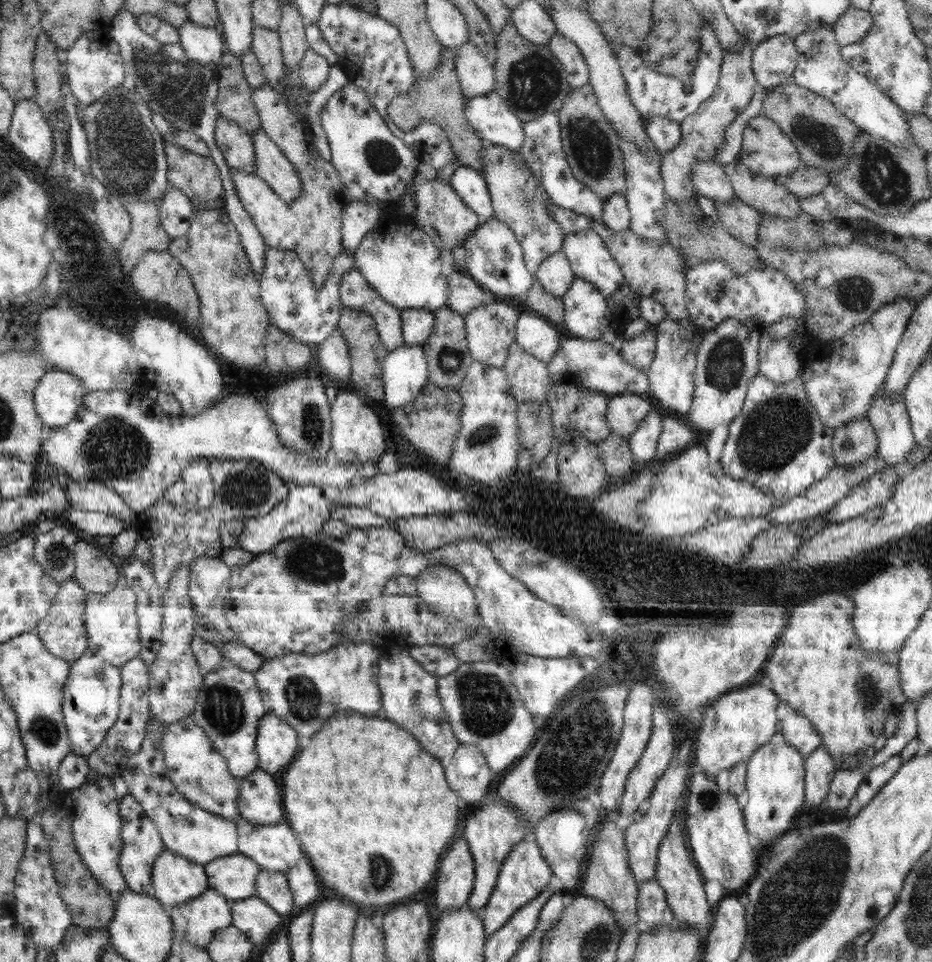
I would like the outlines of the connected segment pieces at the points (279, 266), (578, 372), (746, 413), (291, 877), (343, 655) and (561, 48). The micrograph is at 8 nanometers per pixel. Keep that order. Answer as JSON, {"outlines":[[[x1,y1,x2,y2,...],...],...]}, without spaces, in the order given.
{"outlines":[[[268,246,265,267,258,277,261,288,259,295,267,310,269,322,306,346,320,345,337,328,340,313,345,307,340,300,339,284,351,268,355,268,355,254,341,250,334,259,325,283,321,289,317,289,295,249,280,250]],[[566,334,559,349,546,365,552,384,580,385,606,395,636,394,647,397,650,390,646,370,628,364,617,345,578,339]],[[757,374,750,380,740,414,729,426,729,435,721,453,724,472,737,482,755,484,768,498,789,499,802,495,805,490,822,480,835,467,831,445,834,429,824,426,815,407,808,400,801,376,788,384,776,384]],[[302,858,285,875,293,894,293,905,302,910,314,907,318,900,319,879,316,879,316,871,312,870,308,858]],[[340,641,326,652,297,652,265,660,253,674,267,710,283,718,300,736,312,736,340,710,372,716,381,714,380,659,377,643]],[[556,32,546,46,553,57,562,63,571,89,580,88,589,82,589,72,581,50,571,40]]]}

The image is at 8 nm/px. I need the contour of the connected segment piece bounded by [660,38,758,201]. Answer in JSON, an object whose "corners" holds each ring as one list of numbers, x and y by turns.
{"corners":[[741,38,741,46,733,50,724,50,721,74,714,93,690,116,680,123,682,136,672,150,667,150,662,157,660,174,664,195,674,201,688,201,696,196,691,174,699,160,716,161,717,151,724,145,724,131,738,115,744,111,754,97,757,88,756,77,752,71,752,53,758,42]]}

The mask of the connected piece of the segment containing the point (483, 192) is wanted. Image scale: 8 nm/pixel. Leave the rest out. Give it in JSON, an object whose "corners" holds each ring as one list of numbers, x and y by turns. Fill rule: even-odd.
{"corners":[[461,164,454,170,454,173,449,178,449,183,460,199,464,201,464,204,466,204,468,208,474,210,474,212,481,218,481,222,494,217,492,198,490,197,490,192,482,173,474,170,472,167]]}

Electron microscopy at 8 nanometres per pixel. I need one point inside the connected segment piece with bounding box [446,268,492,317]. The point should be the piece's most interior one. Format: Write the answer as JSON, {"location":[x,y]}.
{"location":[465,293]}

